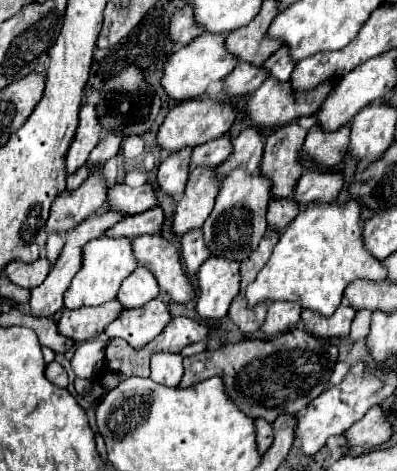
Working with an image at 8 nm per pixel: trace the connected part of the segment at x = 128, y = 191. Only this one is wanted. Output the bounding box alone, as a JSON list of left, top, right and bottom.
[107,182,157,214]

